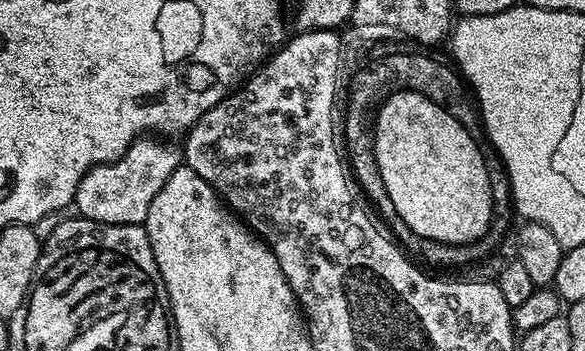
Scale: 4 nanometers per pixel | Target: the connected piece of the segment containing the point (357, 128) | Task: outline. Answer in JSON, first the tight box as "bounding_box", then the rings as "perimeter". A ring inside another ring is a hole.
{"bounding_box":[344,54,484,236],"perimeter":[[[390,54],[375,68],[374,74],[369,74],[369,69],[363,68],[348,83],[350,99],[346,102],[344,150],[348,155],[348,166],[352,171],[353,181],[359,191],[362,189],[370,197],[371,204],[382,213],[383,220],[396,233],[404,236],[410,234],[410,229],[408,224],[404,224],[404,220],[400,220],[400,212],[396,212],[396,204],[392,204],[384,188],[384,176],[380,176],[380,168],[376,164],[376,156],[372,149],[372,115],[380,100],[393,94],[395,90],[414,90],[417,94],[428,96],[434,102],[447,107],[450,114],[456,116],[460,124],[464,124],[468,133],[475,136],[481,135],[484,127],[475,99],[461,73],[453,65],[450,66],[445,66],[440,59],[429,58],[426,54]],[[348,153],[350,153],[350,158]]]}

